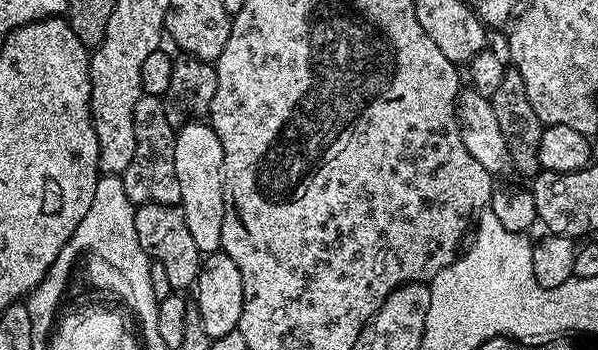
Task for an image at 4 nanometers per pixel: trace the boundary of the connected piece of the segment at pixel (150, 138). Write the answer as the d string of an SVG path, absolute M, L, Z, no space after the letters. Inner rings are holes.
M142 94L133 108L133 128L135 129L135 151L129 168L123 173L125 196L132 206L145 204L165 204L179 206L181 203L181 184L177 184L177 168L173 160L176 127L165 112L163 98L157 94Z

